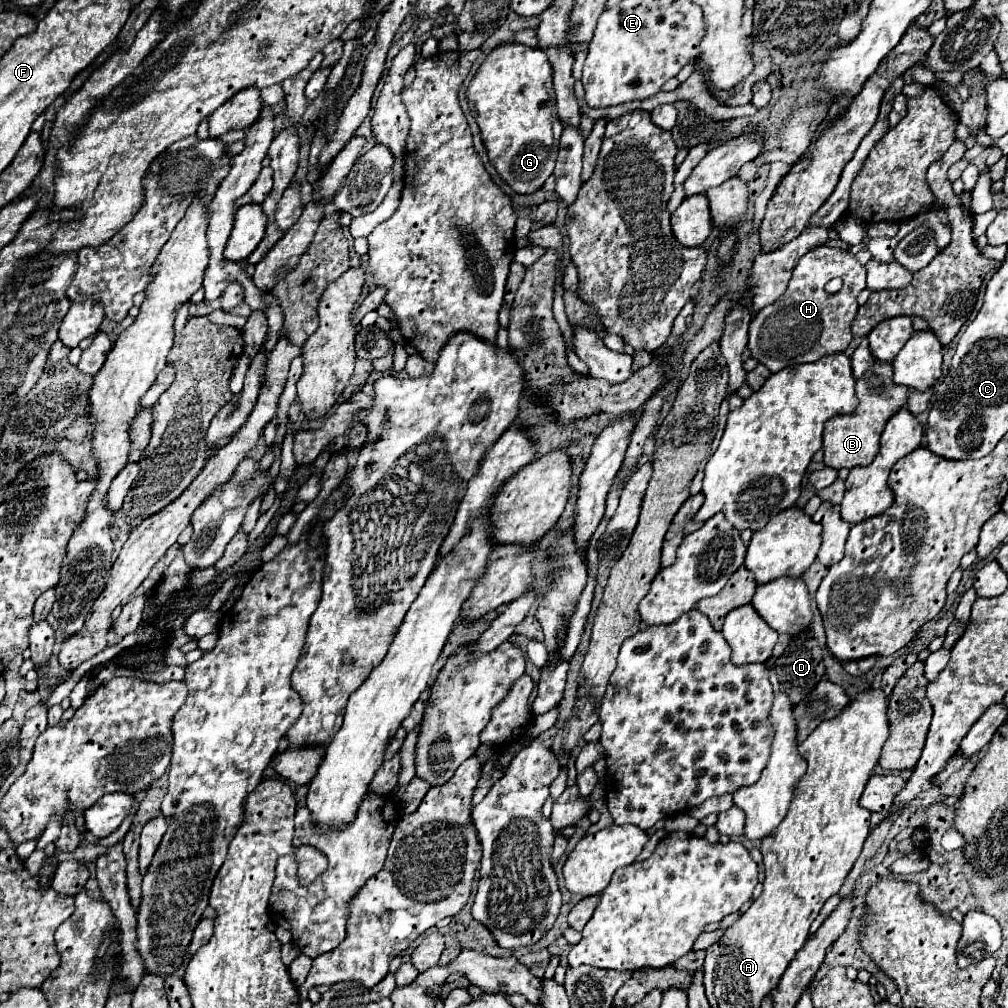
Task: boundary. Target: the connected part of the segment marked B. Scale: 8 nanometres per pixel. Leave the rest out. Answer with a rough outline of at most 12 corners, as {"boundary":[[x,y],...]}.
{"boundary":[[893,366],[857,380],[859,406],[823,430],[825,466],[869,466],[887,420],[907,404]]}

